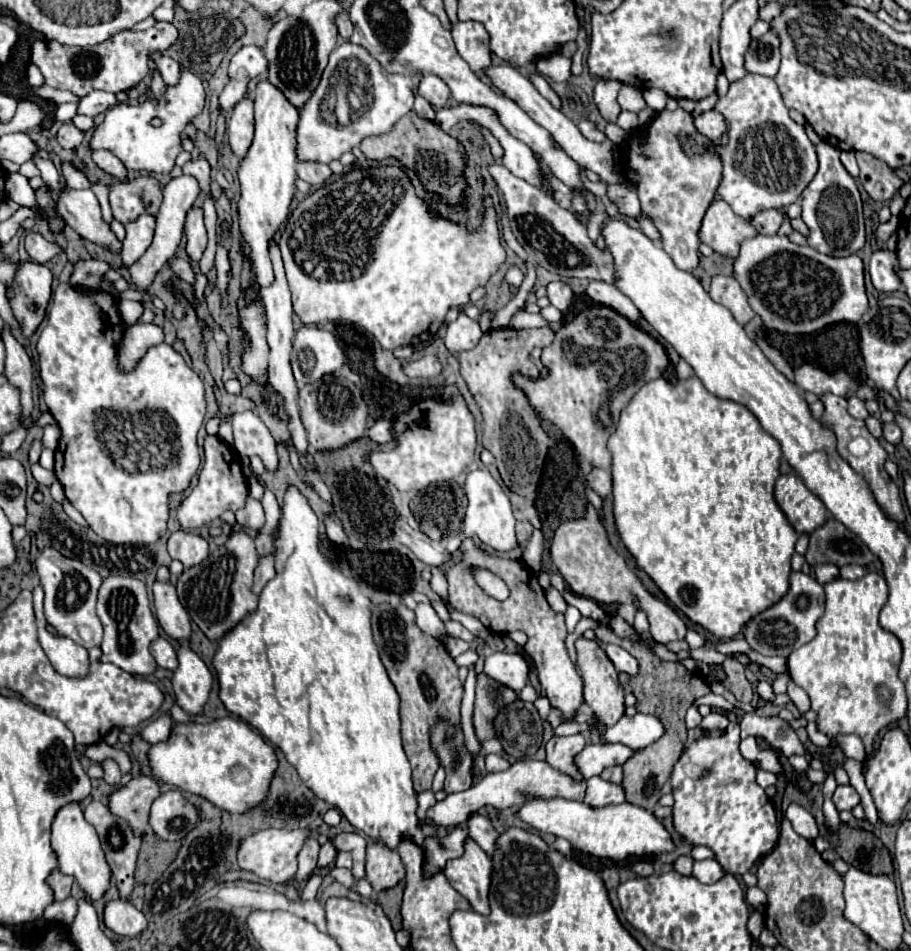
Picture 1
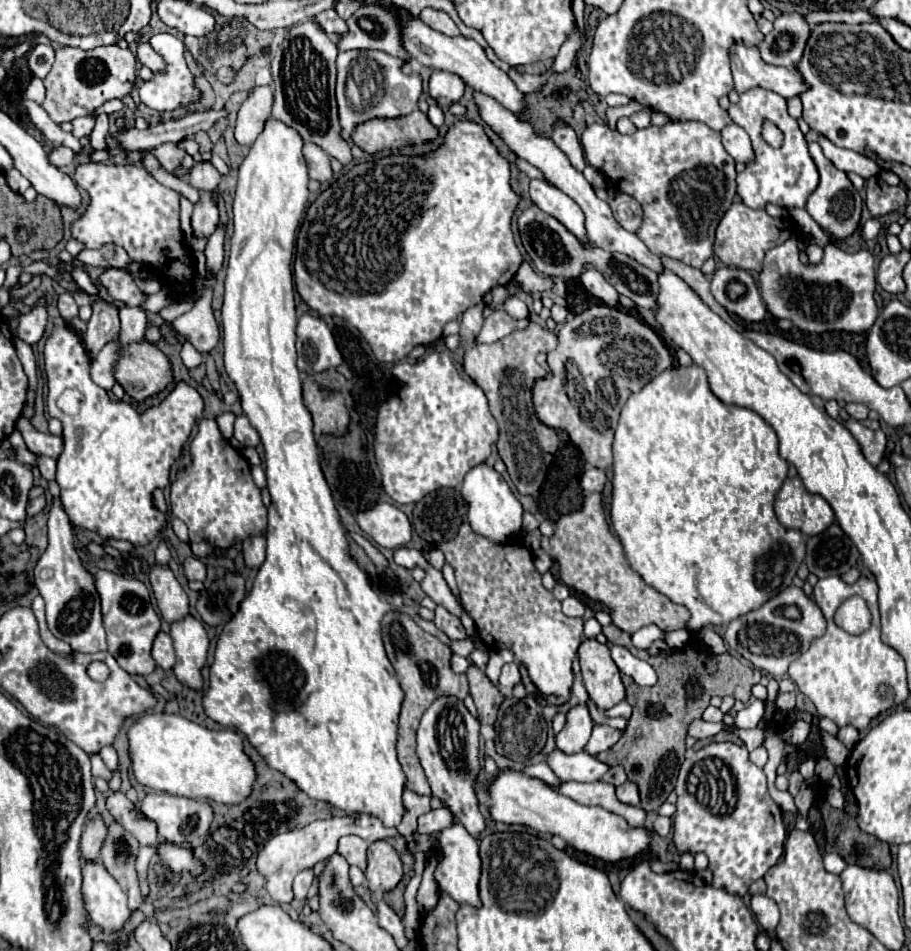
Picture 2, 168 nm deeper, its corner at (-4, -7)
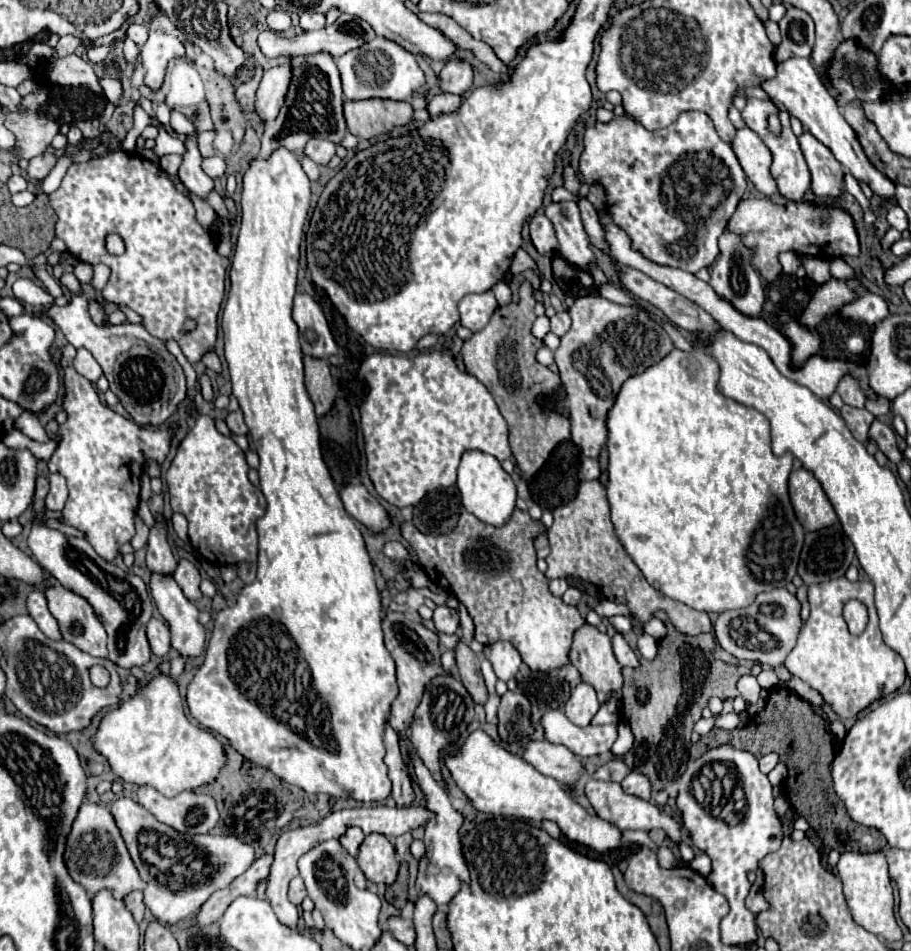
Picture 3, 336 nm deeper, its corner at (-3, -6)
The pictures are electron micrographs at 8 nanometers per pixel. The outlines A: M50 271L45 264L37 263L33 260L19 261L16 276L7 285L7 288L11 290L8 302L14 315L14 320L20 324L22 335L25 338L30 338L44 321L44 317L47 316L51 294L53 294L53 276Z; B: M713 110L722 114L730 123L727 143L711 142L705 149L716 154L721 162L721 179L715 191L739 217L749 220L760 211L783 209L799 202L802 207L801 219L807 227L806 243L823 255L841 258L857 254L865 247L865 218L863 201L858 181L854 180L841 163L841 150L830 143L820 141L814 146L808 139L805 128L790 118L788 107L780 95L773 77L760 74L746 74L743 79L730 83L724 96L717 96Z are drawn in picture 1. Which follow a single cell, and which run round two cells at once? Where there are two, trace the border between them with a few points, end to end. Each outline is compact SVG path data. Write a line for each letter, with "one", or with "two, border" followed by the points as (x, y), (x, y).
A: one
B: two, border (815, 146), (818, 161), (817, 170), (799, 195), (799, 201)

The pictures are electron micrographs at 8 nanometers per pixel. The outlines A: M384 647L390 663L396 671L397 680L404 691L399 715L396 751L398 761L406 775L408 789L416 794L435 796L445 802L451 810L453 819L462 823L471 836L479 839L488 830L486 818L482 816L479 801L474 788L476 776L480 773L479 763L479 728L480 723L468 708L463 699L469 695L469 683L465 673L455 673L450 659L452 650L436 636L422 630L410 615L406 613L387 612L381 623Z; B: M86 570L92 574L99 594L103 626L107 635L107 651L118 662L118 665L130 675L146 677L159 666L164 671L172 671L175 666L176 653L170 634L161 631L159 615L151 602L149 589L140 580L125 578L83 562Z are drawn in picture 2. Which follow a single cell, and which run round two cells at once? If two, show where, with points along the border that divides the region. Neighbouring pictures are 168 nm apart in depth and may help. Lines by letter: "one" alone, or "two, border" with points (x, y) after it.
A: two, border (462, 699), (453, 694), (439, 695), (423, 712), (415, 731), (415, 752), (431, 795)
B: two, border (160, 631), (155, 635), (150, 651), (151, 657), (157, 665)

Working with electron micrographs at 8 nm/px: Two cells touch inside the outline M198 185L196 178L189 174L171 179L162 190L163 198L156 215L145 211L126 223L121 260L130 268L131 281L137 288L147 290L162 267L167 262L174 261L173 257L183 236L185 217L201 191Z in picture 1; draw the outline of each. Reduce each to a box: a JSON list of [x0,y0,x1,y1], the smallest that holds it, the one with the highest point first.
[[129,174,201,290],[121,211,157,266]]

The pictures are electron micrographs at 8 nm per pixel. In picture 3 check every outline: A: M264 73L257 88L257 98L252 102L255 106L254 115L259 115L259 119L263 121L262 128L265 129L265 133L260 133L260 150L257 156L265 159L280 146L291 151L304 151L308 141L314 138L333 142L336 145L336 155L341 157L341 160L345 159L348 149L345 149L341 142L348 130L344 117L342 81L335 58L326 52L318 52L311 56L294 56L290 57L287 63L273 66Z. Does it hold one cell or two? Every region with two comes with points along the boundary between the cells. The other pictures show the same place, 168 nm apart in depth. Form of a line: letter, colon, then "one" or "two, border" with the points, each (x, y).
A: two, border (288, 63), (290, 78), (283, 103), (276, 117), (263, 125)

